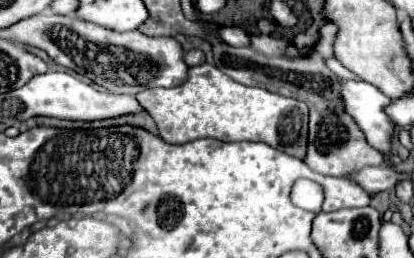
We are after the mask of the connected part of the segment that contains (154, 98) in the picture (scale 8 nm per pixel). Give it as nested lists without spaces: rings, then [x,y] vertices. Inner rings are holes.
[[[211,63],[191,67],[187,81],[177,87],[141,91],[137,101],[155,119],[161,139],[167,143],[189,143],[201,137],[215,137],[221,141],[263,141],[299,159],[305,157],[307,105],[267,89],[235,83]]]

